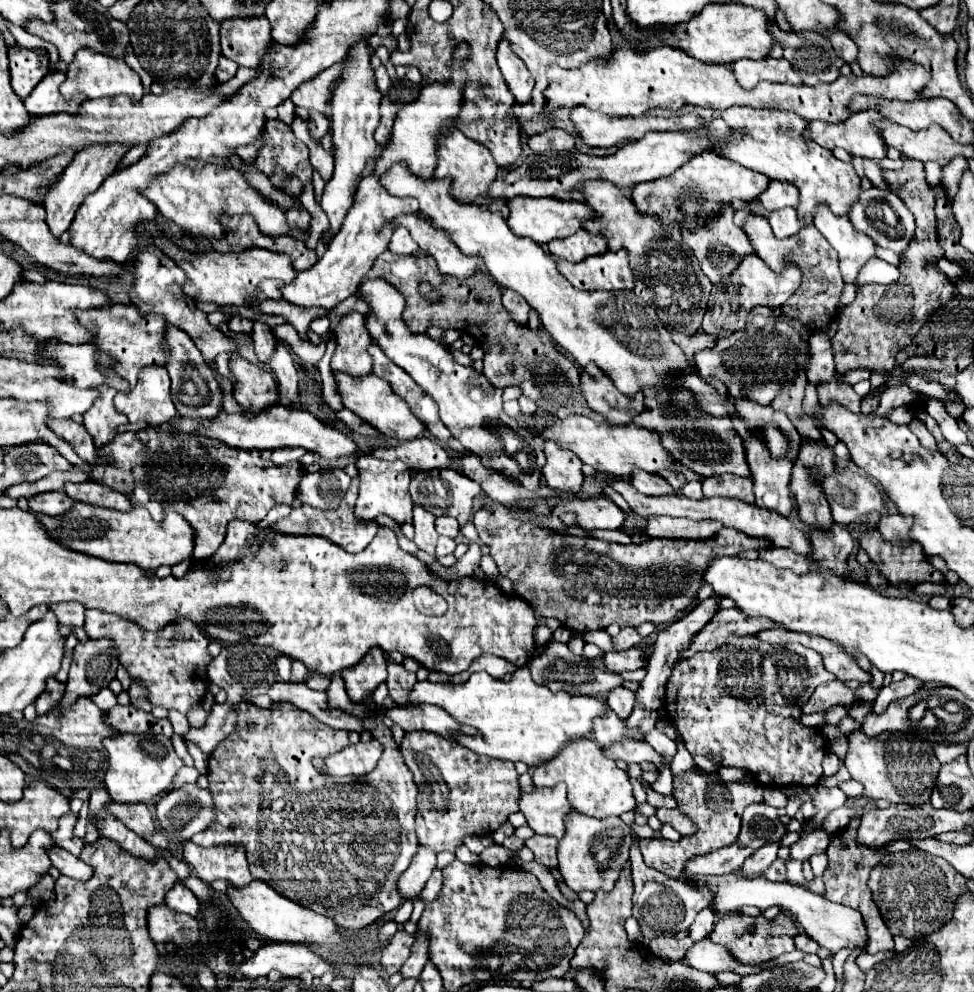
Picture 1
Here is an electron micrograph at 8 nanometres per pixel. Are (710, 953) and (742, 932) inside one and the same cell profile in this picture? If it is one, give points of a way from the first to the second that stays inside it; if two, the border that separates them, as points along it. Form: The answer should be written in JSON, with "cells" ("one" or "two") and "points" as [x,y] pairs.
{"cells":"two","points":[[708,937],[713,943],[725,946],[733,955],[734,960],[737,960],[740,964],[755,966],[773,962]]}

